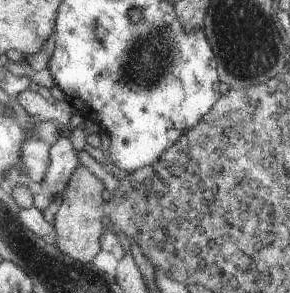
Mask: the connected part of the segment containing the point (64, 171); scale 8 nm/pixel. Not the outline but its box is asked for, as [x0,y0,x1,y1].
[33,137,78,211]

